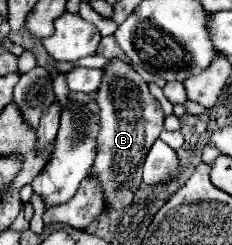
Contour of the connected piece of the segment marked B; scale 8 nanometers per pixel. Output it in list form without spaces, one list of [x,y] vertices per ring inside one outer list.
[[[110,59],[106,67],[102,67],[102,83],[96,91],[96,103],[100,105],[100,137],[98,137],[98,147],[96,147],[96,161],[92,167],[92,175],[102,181],[104,187],[104,199],[108,207],[122,209],[132,203],[132,197],[142,183],[142,163],[144,155],[152,147],[152,143],[158,139],[162,125],[164,125],[164,111],[160,103],[154,99],[154,95],[148,89],[148,83],[142,79],[142,75],[122,59]]]

